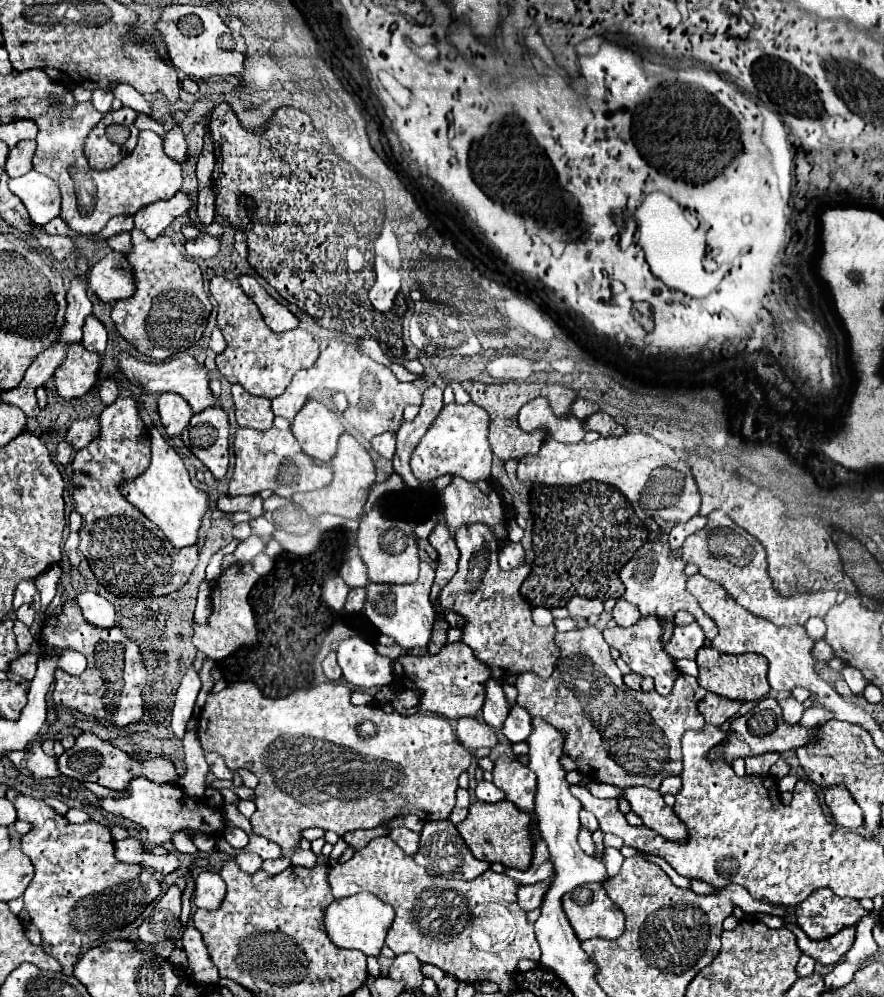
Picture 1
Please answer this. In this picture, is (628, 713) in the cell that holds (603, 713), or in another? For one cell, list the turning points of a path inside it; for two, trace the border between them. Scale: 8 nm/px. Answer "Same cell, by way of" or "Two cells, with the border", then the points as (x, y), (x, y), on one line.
Same cell, by way of (621, 708)

